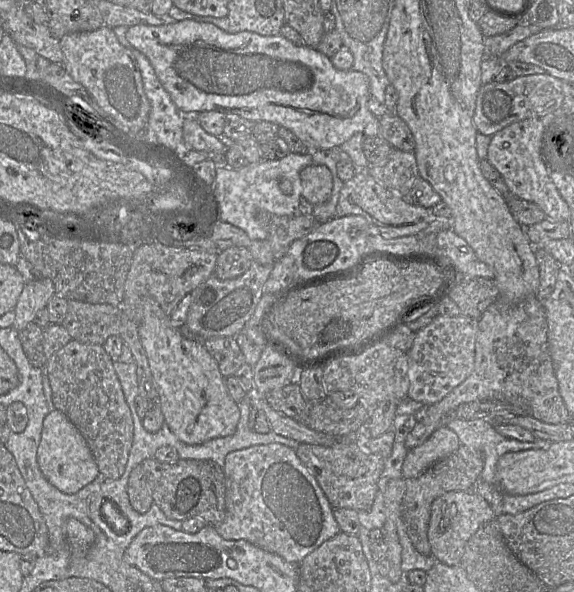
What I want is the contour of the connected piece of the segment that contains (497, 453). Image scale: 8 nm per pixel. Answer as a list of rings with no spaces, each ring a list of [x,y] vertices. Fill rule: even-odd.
[[[456,418],[447,425],[456,433],[461,445],[474,448],[483,454],[484,467],[479,478],[485,482],[496,483],[496,464],[501,455],[529,449],[547,449],[551,444],[551,441],[542,439],[529,442],[506,438],[495,430],[492,420],[494,419]]]

